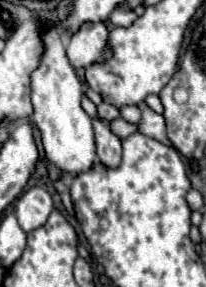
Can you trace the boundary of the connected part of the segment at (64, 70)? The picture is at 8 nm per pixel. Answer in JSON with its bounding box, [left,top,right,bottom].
[31,28,97,176]

